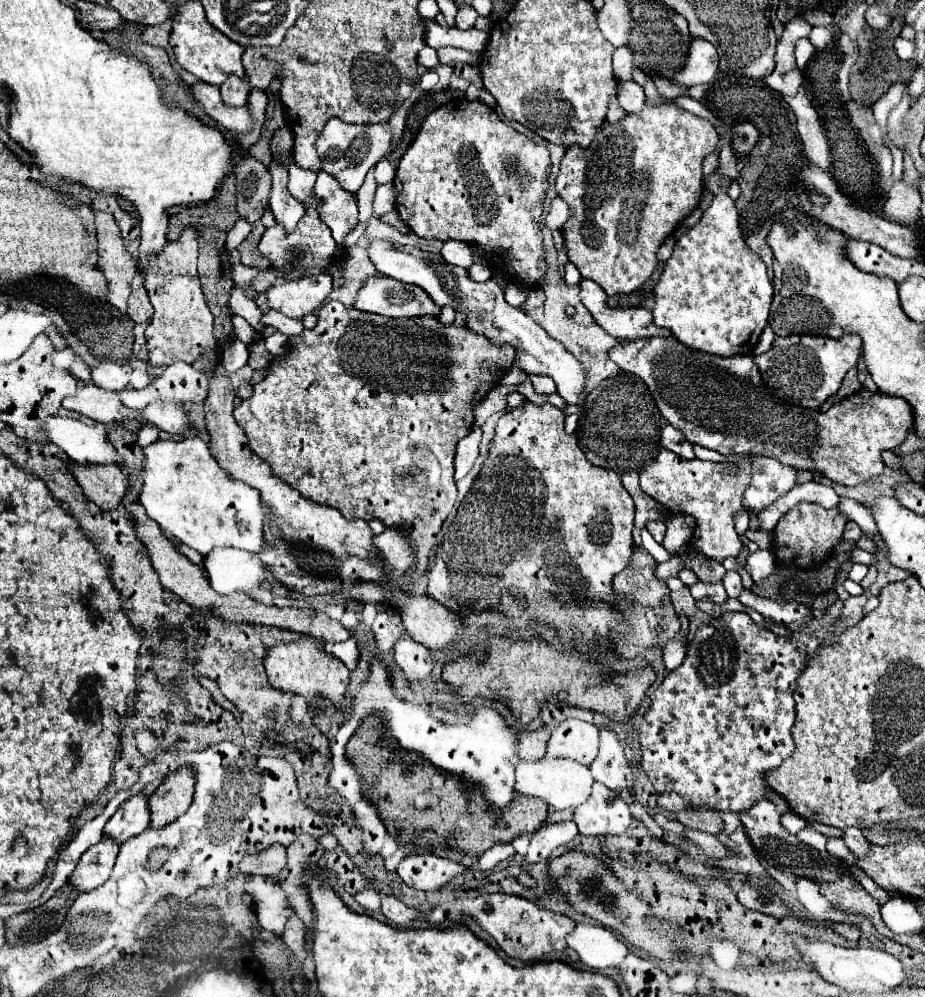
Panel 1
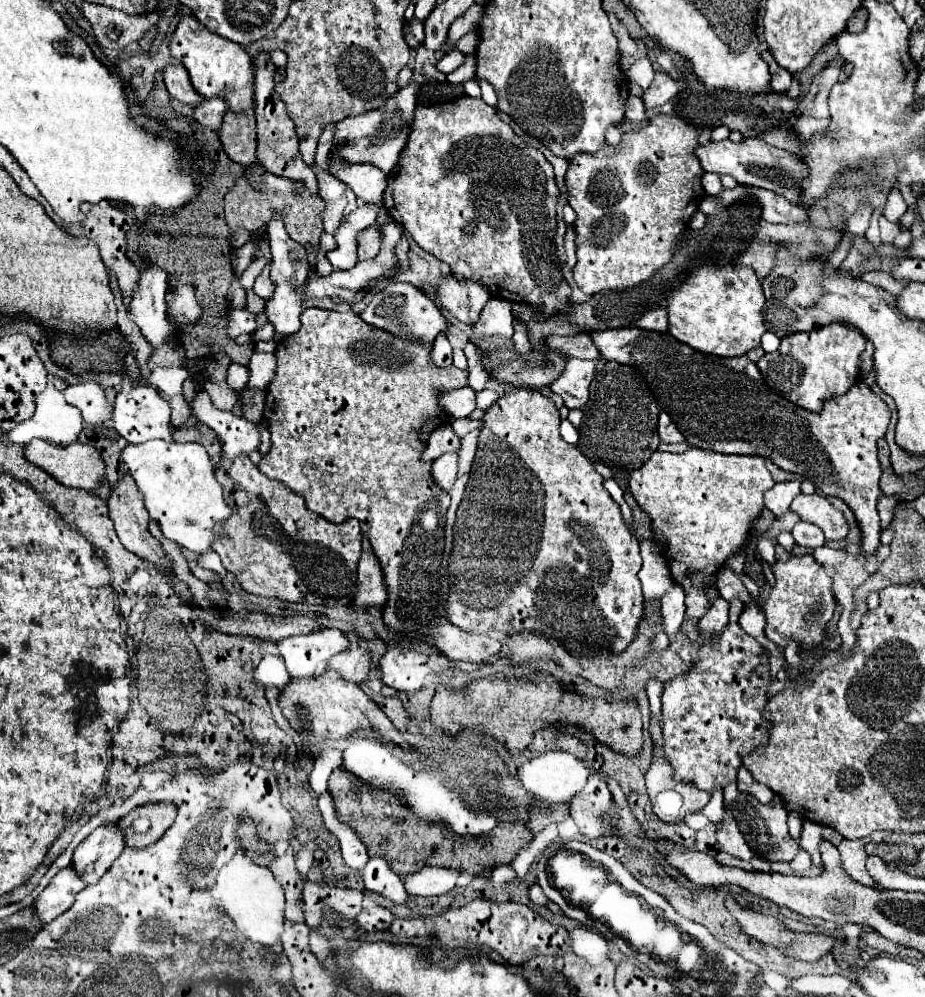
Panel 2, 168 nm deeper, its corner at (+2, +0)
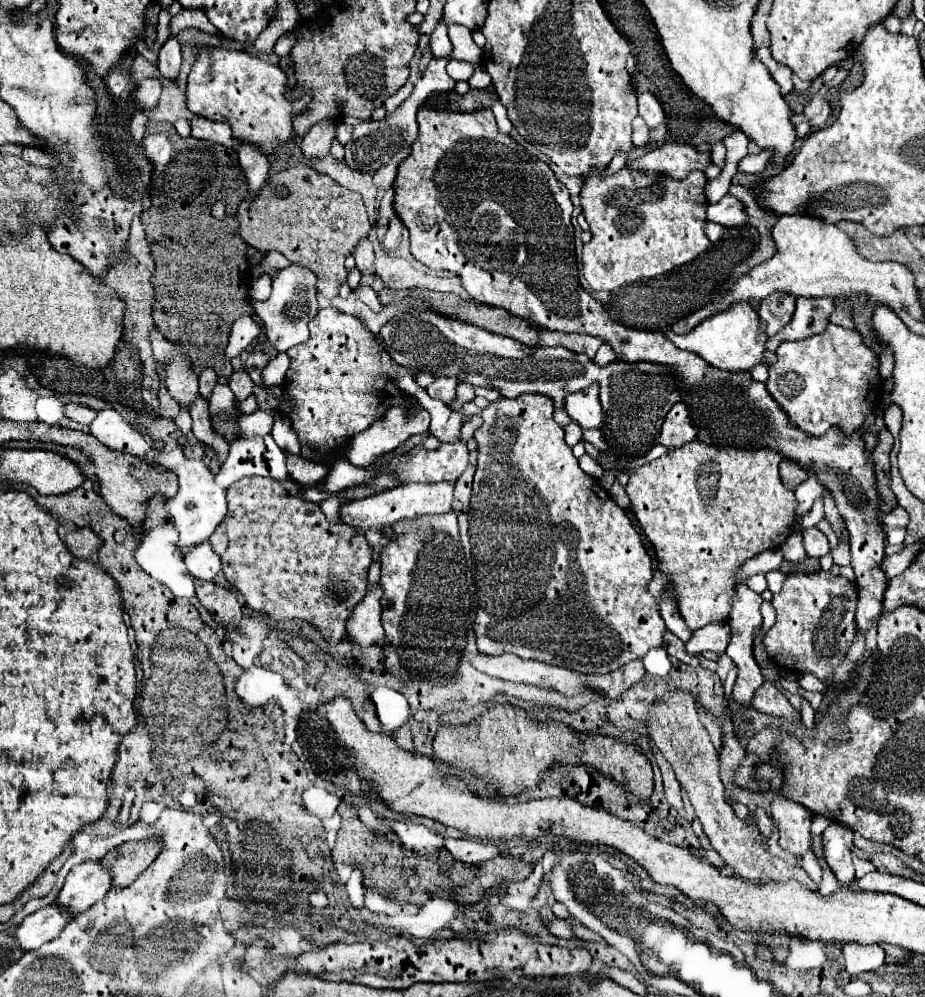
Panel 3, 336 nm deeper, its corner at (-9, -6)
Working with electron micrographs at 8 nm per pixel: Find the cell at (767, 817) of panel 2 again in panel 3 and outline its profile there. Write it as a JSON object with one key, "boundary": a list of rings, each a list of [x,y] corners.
{"boundary":[[[807,852],[807,854],[803,854],[801,858],[797,858],[799,860],[799,864],[801,864],[801,868],[817,882],[817,886],[819,886],[819,882],[821,882],[821,866],[817,864],[817,858],[811,854],[811,852]]]}

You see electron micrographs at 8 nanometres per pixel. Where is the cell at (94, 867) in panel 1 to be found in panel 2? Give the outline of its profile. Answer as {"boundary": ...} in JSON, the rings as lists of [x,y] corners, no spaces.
{"boundary":[[[74,866],[62,868],[52,878],[48,888],[34,902],[38,918],[42,922],[52,922],[54,918],[58,918],[62,912],[66,912],[74,904],[74,896],[84,888],[86,888],[86,884],[82,884],[82,880],[78,880]]]}

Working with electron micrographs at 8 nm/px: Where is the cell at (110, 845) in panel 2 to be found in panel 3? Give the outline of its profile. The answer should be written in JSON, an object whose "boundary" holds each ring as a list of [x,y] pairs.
{"boundary":[[[83,862],[73,868],[67,876],[55,906],[69,910],[71,918],[91,908],[97,900],[101,900],[111,888],[109,872],[101,866],[101,862]]]}

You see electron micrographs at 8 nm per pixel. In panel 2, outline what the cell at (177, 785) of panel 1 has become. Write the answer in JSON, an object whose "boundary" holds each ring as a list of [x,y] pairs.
{"boundary":[[[152,802],[134,808],[120,820],[120,828],[126,830],[126,846],[144,848],[154,844],[174,824],[176,814],[178,808],[172,802]]]}

